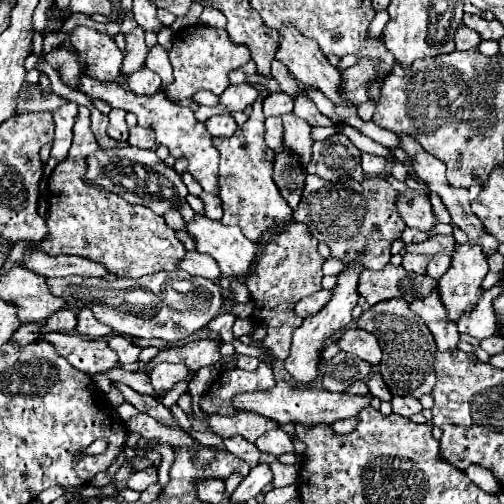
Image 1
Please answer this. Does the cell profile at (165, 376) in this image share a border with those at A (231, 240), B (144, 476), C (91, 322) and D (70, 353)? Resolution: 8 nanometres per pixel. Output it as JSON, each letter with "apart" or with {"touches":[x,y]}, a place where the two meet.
{"A":"apart","B":"apart","C":"apart","D":"apart"}

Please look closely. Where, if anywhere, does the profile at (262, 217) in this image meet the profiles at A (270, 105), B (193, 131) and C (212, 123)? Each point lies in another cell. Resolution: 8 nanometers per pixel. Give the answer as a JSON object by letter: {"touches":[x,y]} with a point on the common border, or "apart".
{"A":{"touches":[262,105]},"B":{"touches":[218,164]},"C":{"touches":[227,136]}}

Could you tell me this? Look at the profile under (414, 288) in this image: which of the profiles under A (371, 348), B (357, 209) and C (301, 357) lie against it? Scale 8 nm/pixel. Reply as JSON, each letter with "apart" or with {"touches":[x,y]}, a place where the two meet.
{"A":"apart","B":{"touches":[378,269]},"C":{"touches":[358,281]}}

